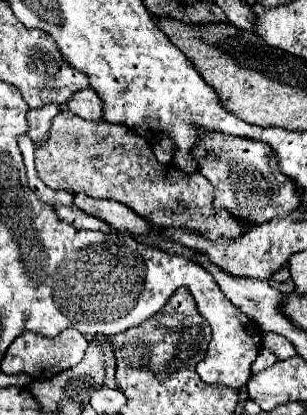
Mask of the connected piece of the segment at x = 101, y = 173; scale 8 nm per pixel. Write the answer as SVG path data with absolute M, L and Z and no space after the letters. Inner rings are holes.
M63 108L51 124L47 140L37 142L35 148L35 164L39 178L51 188L51 190L67 190L71 194L85 192L91 198L109 198L117 200L125 206L129 206L133 212L143 216L145 220L153 222L159 228L189 228L195 232L205 232L205 236L223 238L223 236L241 236L241 232L249 230L245 226L237 226L237 220L233 220L227 212L221 212L219 216L213 216L213 186L205 176L199 172L193 172L191 176L179 172L173 164L159 164L153 156L151 146L141 138L139 134L131 132L127 127L107 122L89 122L79 116L73 116L67 108Z

